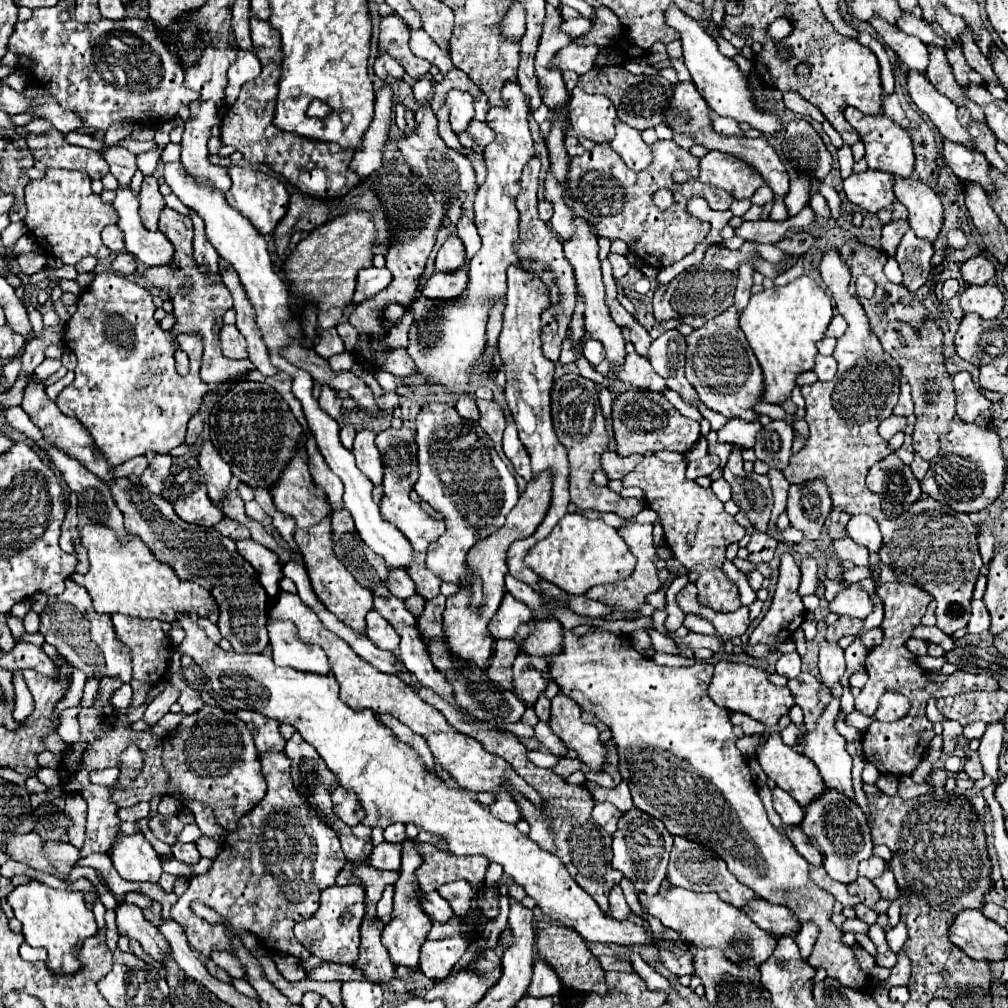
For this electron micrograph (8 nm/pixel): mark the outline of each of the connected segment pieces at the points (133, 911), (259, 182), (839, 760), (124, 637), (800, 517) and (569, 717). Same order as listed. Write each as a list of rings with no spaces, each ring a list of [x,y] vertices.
[[[121,902],[115,908],[115,914],[117,914],[119,932],[129,938],[135,938],[151,958],[155,958],[157,962],[163,962],[169,946],[167,942],[163,942],[163,936],[159,934],[159,930],[145,920],[141,908],[135,904]]]
[[[233,166],[229,168],[229,176],[231,176],[231,188],[225,192],[225,198],[229,202],[229,206],[243,210],[243,214],[247,214],[247,218],[251,220],[251,224],[263,234],[271,234],[273,228],[279,224],[279,220],[285,216],[287,212],[287,204],[289,204],[289,194],[283,186],[283,182],[279,182],[277,178],[271,178],[259,170],[253,168],[241,168],[241,166]]]
[[[831,700],[831,704],[825,708],[823,716],[817,722],[817,728],[813,732],[805,734],[805,756],[809,756],[815,762],[815,766],[819,768],[819,774],[829,790],[839,790],[855,802],[855,790],[853,790],[853,782],[851,782],[851,756],[845,750],[845,738],[835,728],[837,714],[839,714],[839,700]]]
[[[113,614],[111,618],[113,618],[119,640],[131,648],[131,656],[133,656],[133,680],[131,680],[133,704],[131,704],[131,708],[139,708],[145,704],[145,696],[147,696],[149,688],[155,682],[159,682],[163,678],[163,674],[167,672],[169,658],[171,658],[171,644],[169,644],[167,634],[161,630],[159,620],[143,620],[143,618],[123,616],[123,614]]]
[[[811,480],[807,484],[793,484],[789,488],[787,514],[791,526],[801,530],[807,540],[815,542],[821,536],[825,518],[831,512],[831,496],[821,480]]]
[[[557,694],[551,702],[549,728],[565,742],[567,748],[579,754],[591,770],[603,768],[603,758],[607,748],[597,740],[599,730],[593,724],[581,720],[581,706],[565,694]]]

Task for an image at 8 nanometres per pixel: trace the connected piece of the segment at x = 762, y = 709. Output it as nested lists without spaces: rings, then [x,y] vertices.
[[[721,660],[715,664],[715,674],[709,684],[709,698],[725,710],[743,712],[743,714],[763,722],[767,728],[775,726],[779,722],[779,718],[795,706],[789,688],[771,684],[769,672],[765,672],[763,668],[751,666],[751,664],[743,664],[743,662],[737,664],[737,662],[727,662],[727,660]]]

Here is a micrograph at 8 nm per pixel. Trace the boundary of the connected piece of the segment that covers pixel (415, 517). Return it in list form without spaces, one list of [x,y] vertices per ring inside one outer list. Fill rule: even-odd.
[[[405,426],[403,428],[387,428],[377,434],[375,446],[379,448],[381,462],[383,462],[383,498],[381,498],[383,520],[391,522],[397,530],[401,530],[409,538],[411,548],[415,550],[415,562],[411,562],[411,566],[407,568],[407,574],[415,582],[415,588],[419,594],[423,594],[427,600],[435,598],[439,594],[441,580],[435,574],[431,574],[431,570],[427,570],[425,554],[427,554],[427,546],[431,542],[435,542],[445,532],[445,524],[441,520],[431,518],[419,504],[415,504],[409,498],[409,492],[413,490],[413,486],[419,478],[419,468],[415,462],[415,454],[417,454],[415,432]]]

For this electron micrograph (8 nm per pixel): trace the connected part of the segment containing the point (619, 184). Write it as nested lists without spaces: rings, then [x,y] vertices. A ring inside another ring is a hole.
[[[657,140],[651,148],[653,162],[647,170],[641,172],[629,170],[607,144],[597,144],[593,150],[585,150],[581,156],[571,158],[569,162],[567,192],[573,200],[573,212],[589,222],[595,236],[603,236],[611,242],[623,240],[645,266],[665,268],[691,254],[709,232],[709,222],[691,216],[687,212],[687,202],[695,196],[701,196],[711,198],[711,210],[729,210],[735,198],[731,198],[731,194],[725,190],[701,184],[697,180],[699,160],[687,150],[681,150],[675,142]],[[679,168],[691,172],[693,178],[685,184],[675,184],[671,174]],[[659,188],[669,188],[673,192],[673,204],[667,210],[659,210],[653,204],[653,194]]]

